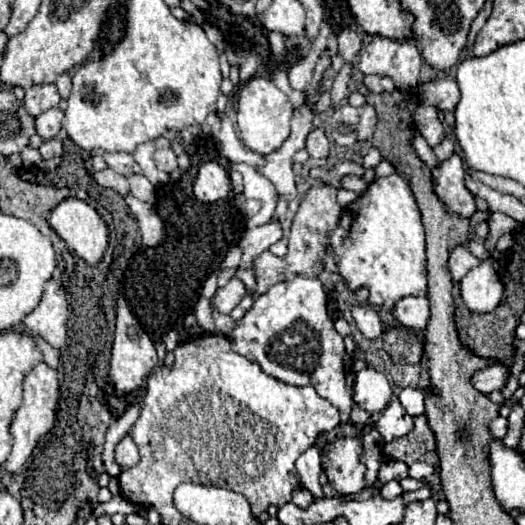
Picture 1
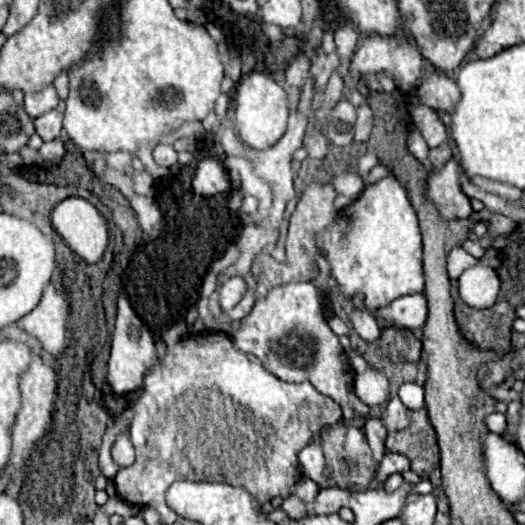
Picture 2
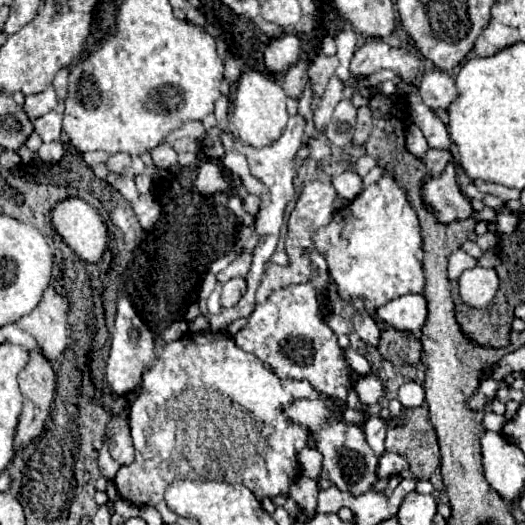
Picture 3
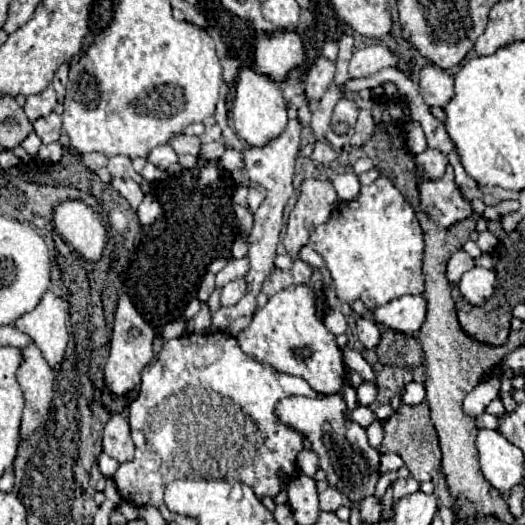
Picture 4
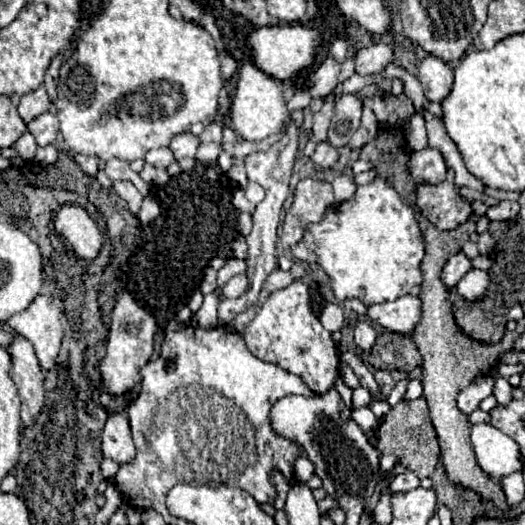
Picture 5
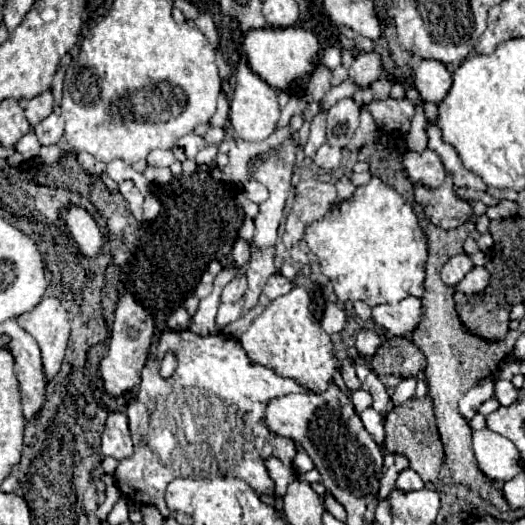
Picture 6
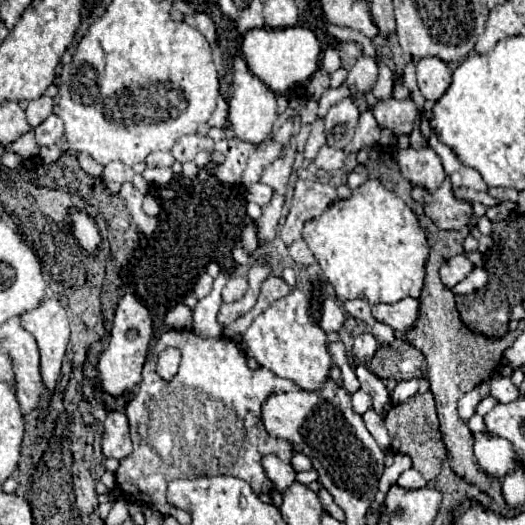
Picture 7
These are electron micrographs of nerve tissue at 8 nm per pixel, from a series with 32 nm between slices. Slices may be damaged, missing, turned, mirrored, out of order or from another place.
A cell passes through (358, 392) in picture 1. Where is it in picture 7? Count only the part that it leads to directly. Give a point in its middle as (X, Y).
(362, 402)

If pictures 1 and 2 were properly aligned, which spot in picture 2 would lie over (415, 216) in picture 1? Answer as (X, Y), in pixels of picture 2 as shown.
(411, 218)

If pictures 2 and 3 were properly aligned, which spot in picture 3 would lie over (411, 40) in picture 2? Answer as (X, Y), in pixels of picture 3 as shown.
(411, 40)

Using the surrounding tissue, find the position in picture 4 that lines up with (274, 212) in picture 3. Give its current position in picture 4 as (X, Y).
(274, 212)

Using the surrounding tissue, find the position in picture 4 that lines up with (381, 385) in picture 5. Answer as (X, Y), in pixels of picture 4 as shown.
(384, 386)

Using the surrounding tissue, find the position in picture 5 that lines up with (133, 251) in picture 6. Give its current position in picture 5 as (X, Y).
(132, 250)

